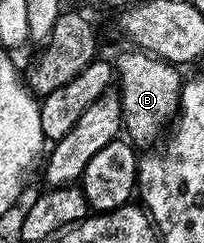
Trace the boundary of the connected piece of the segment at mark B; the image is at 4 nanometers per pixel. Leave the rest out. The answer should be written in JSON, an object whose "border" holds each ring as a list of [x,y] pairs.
{"border":[[[142,50],[131,51],[133,52],[123,52],[113,60],[113,68],[117,73],[117,88],[119,84],[117,95],[121,102],[123,128],[132,144],[151,146],[164,135],[163,123],[176,119],[179,93],[183,90],[185,80],[184,77],[179,77],[180,69],[176,65],[161,59],[160,56],[153,56]]]}

